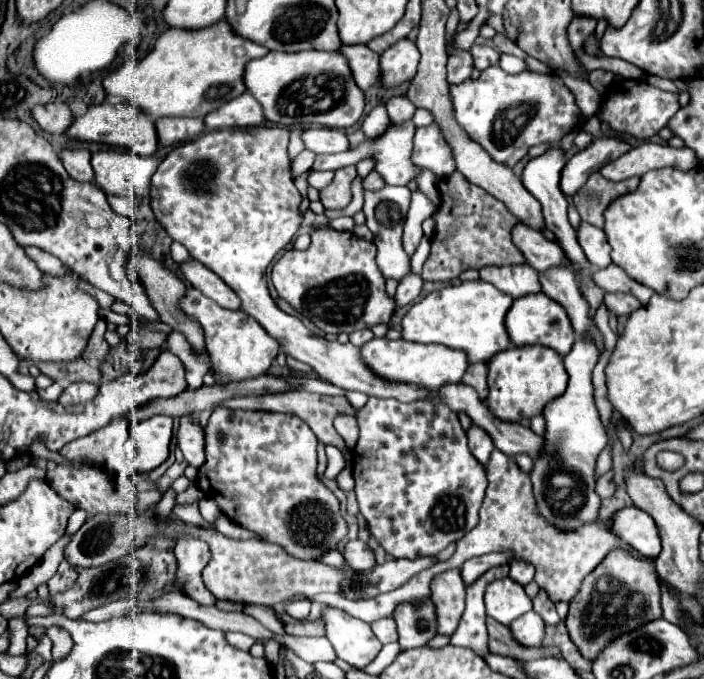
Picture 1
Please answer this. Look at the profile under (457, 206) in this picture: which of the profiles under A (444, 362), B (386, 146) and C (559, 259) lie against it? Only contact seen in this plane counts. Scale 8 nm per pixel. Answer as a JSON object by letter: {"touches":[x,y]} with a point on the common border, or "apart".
{"A":"apart","B":{"touches":[439,193]},"C":{"touches":[515,244]}}

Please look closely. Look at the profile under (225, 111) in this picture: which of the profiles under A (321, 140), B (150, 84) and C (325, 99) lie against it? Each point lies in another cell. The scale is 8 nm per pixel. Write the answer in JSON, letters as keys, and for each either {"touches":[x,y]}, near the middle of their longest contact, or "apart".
{"A":"apart","B":{"touches":[224,103]},"C":{"touches":[260,106]}}

